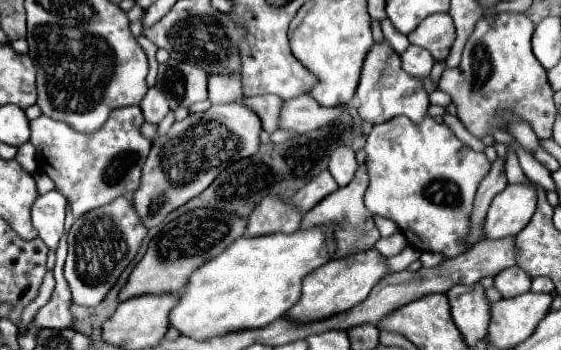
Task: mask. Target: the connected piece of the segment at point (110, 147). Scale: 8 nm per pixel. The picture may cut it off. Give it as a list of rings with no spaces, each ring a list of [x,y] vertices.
[[[139,106],[113,110],[107,122],[95,134],[79,134],[65,122],[47,116],[31,120],[29,142],[37,148],[37,158],[41,158],[39,168],[55,182],[57,192],[67,198],[73,218],[79,218],[89,210],[137,190],[141,166],[145,164],[151,150],[151,140],[141,134],[143,122],[145,120]]]

